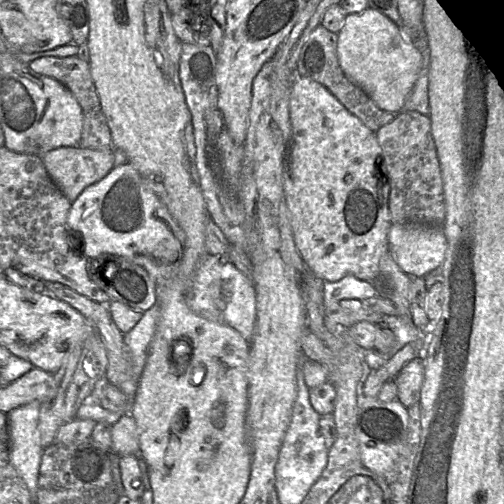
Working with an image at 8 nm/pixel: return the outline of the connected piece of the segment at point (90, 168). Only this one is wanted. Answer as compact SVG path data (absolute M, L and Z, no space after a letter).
M59 147L42 156L44 166L61 192L73 202L88 186L114 167L114 149Z

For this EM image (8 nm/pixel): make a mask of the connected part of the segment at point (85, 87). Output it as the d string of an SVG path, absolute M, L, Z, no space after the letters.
M76 56L42 57L32 61L29 68L33 72L51 77L65 86L74 95L84 113L99 110L100 100L88 62Z

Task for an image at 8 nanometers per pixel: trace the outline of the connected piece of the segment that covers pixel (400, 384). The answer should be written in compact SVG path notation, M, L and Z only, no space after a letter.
M417 357L407 363L394 377L397 387L397 399L404 407L409 408L420 403L421 388L424 381L425 362Z

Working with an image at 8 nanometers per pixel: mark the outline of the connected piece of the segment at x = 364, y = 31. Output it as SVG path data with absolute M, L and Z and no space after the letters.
M370 8L347 15L337 36L337 56L345 76L362 89L381 110L393 114L400 112L421 73L421 52L405 41L399 28L389 18Z

